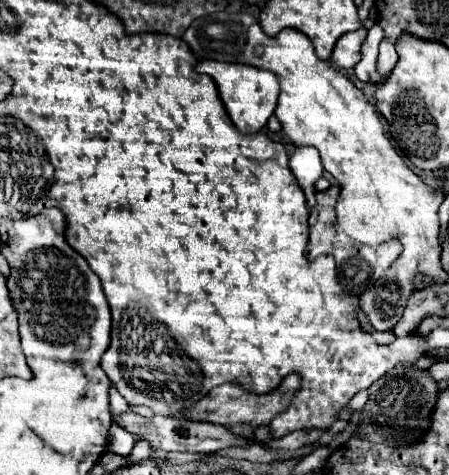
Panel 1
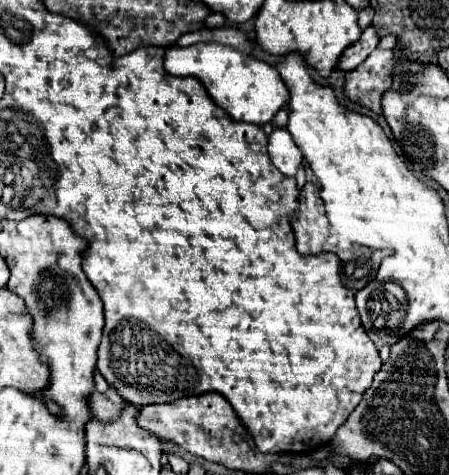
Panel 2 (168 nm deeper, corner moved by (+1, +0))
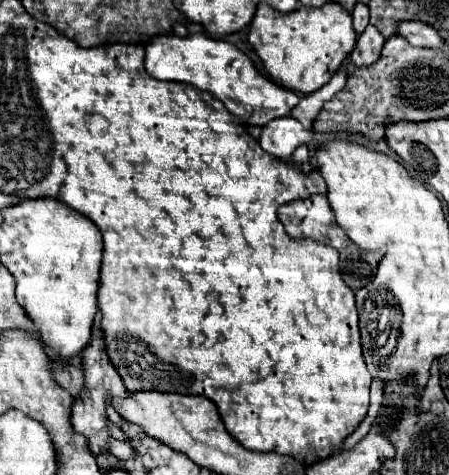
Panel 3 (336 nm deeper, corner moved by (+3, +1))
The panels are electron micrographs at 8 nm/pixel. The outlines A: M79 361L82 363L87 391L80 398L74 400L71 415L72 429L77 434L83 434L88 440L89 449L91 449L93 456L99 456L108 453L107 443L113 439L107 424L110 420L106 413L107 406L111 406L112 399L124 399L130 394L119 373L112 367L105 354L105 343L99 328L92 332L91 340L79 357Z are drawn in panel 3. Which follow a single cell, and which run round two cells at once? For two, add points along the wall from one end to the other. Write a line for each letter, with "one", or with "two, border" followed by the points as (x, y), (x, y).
A: one

